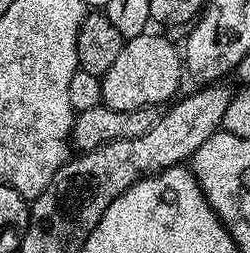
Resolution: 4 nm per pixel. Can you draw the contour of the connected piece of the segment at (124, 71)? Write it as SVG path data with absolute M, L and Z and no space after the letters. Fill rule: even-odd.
M147 31L138 37L129 38L123 44L120 55L116 55L112 67L108 67L108 71L102 74L102 104L112 111L158 107L161 101L169 102L179 92L178 84L182 79L184 62L179 46L177 49L168 38Z

